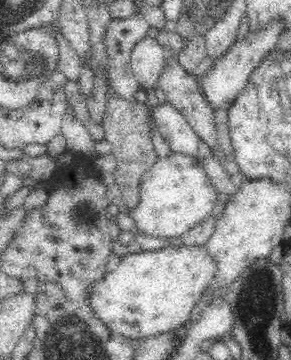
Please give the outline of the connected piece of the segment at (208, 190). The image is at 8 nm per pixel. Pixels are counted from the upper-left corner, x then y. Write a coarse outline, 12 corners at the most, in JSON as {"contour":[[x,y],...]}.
{"contour":[[170,151],[145,171],[139,232],[181,237],[218,192],[197,156]]}

